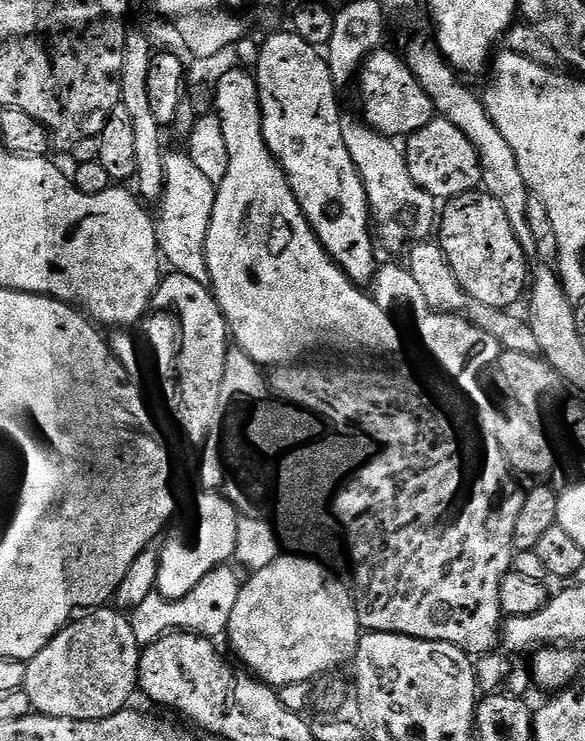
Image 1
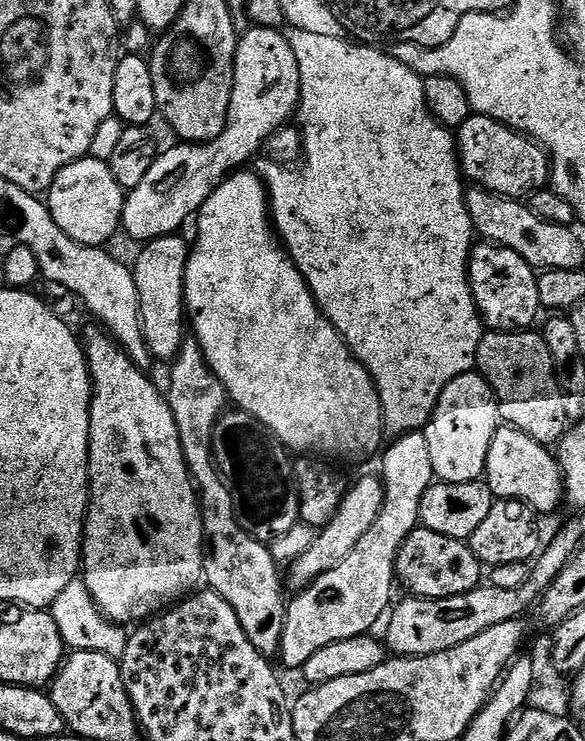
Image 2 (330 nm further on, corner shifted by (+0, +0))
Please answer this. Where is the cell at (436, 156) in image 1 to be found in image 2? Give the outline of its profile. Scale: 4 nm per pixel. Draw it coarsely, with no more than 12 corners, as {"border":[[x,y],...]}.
{"border":[[471,115],[455,133],[465,181],[523,201],[552,161],[531,136]]}

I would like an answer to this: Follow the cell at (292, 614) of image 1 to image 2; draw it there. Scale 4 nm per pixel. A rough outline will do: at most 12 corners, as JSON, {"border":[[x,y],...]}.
{"border":[[384,482],[351,485],[332,523],[287,569],[312,585],[358,546],[382,510]]}

